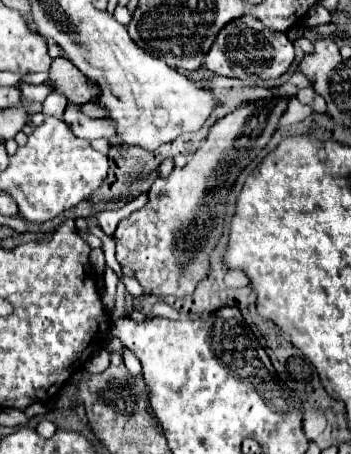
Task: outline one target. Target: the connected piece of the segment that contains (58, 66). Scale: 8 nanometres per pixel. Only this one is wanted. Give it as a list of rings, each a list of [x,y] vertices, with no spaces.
[[[55,58],[49,68],[49,80],[47,84],[53,88],[53,92],[63,94],[73,104],[85,104],[91,100],[91,94],[95,94],[95,86],[75,70],[75,66],[67,58]]]

